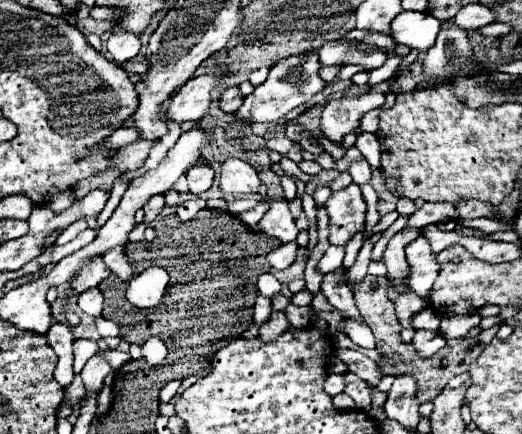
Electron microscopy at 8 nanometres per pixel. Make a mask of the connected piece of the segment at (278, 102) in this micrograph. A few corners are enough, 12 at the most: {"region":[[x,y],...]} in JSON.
{"region":[[318,49],[280,59],[234,113],[272,123],[324,89]]}

